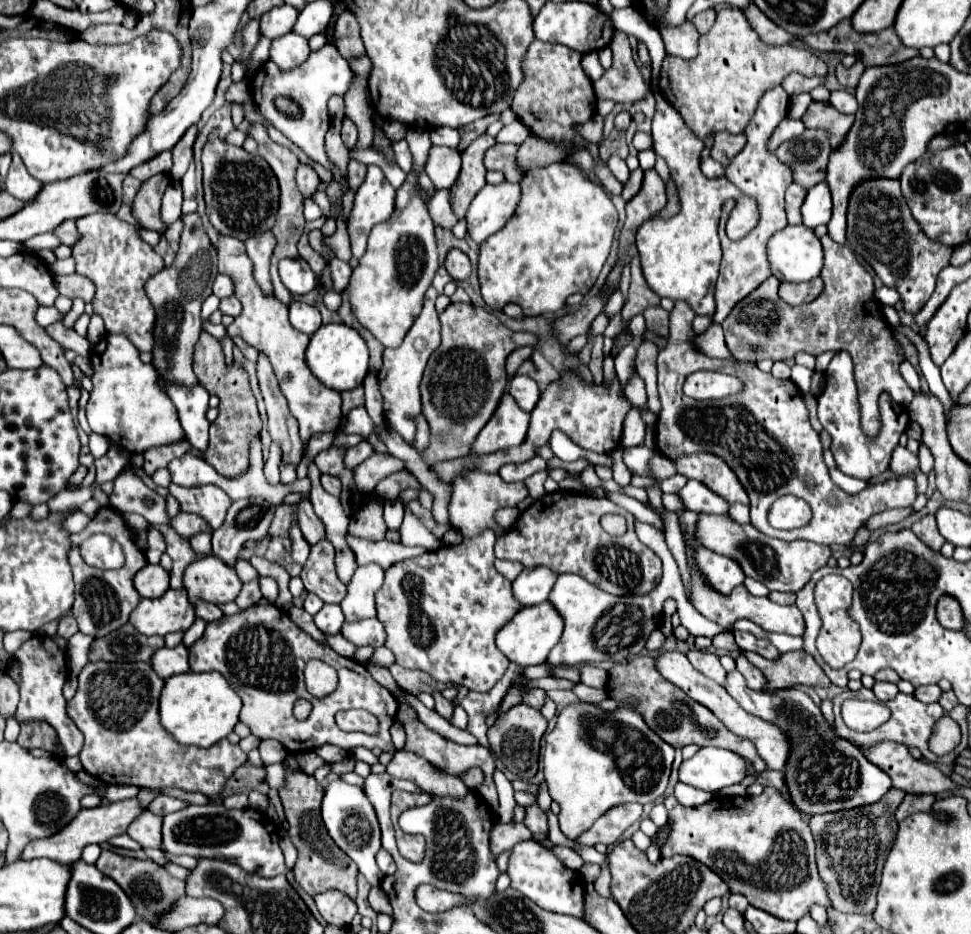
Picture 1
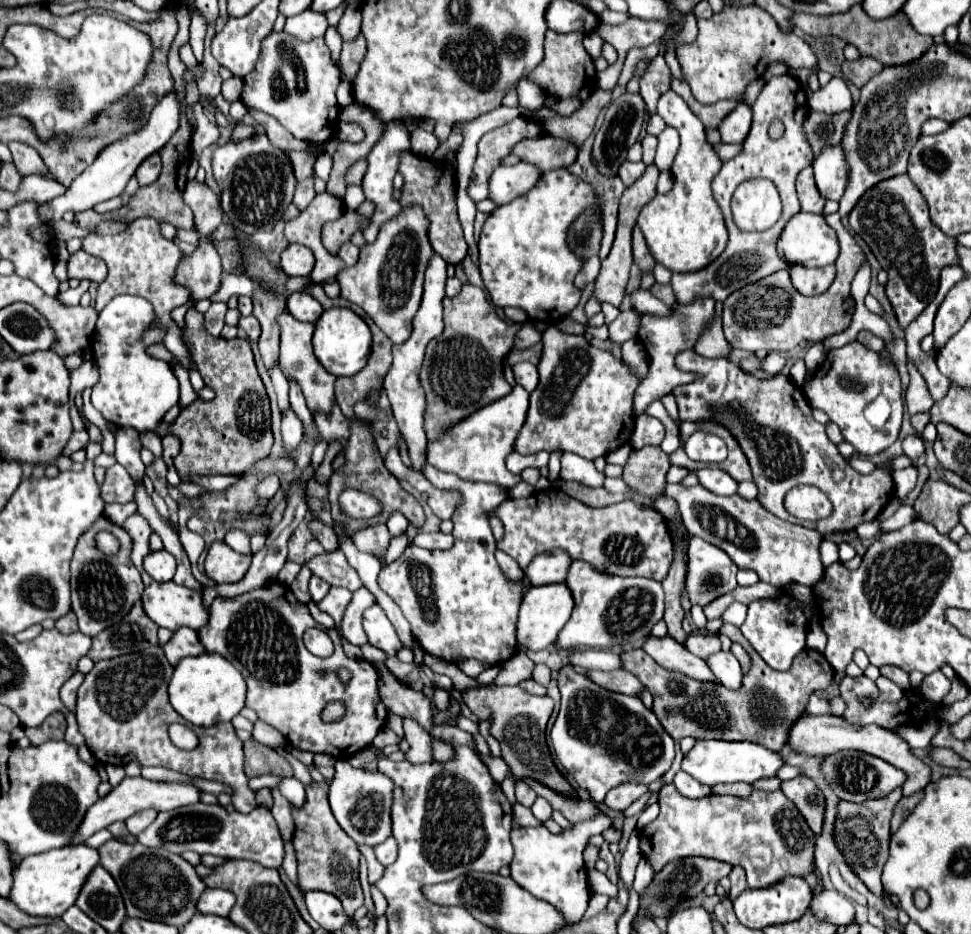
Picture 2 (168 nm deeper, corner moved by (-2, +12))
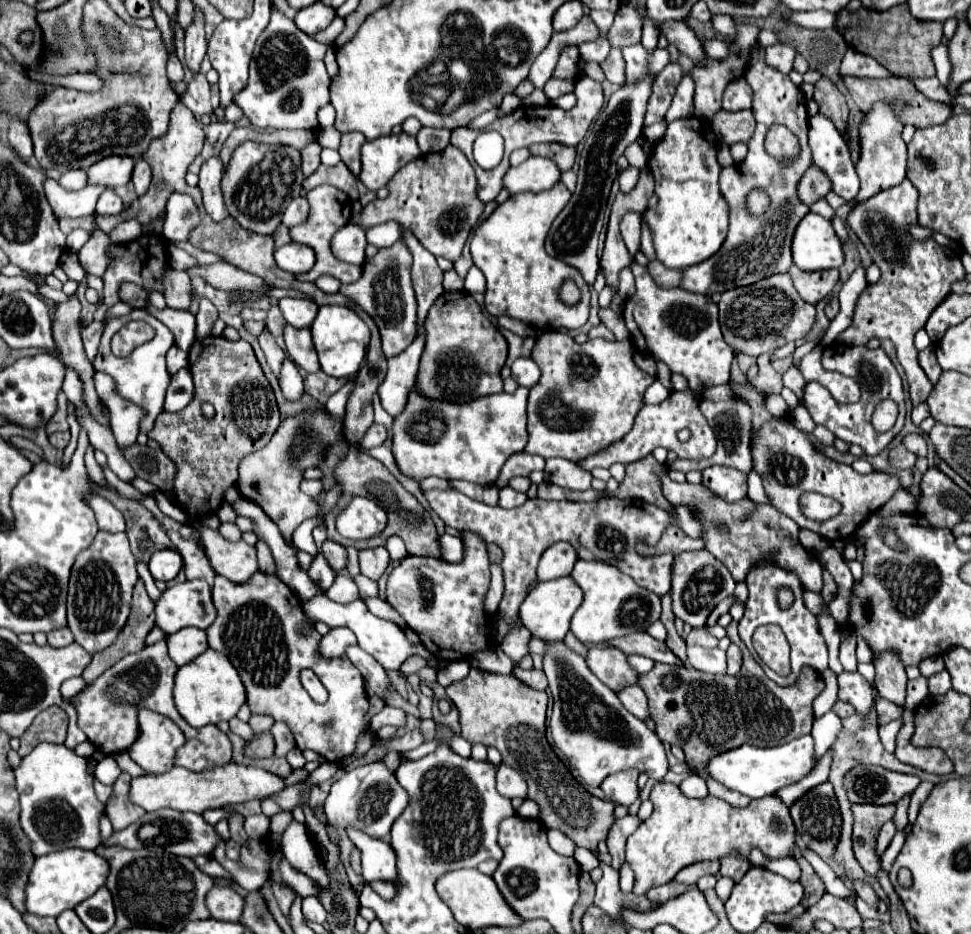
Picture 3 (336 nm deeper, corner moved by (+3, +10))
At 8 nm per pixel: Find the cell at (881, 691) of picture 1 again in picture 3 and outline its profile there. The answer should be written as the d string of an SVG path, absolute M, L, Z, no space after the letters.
M877 698L877 724L879 726L883 726L883 724L887 724L887 722L891 722L891 720L897 720L897 718L901 718L901 714L903 714L903 710L899 708L899 706L895 706L895 704L891 704L889 700L883 700L883 698Z

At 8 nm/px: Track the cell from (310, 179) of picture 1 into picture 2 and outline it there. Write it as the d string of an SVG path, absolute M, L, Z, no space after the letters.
M310 176L310 178L306 178L304 182L298 182L296 194L294 194L294 204L296 204L300 210L304 210L304 208L308 206L308 202L312 202L314 196L316 196L316 192L314 192L314 178Z

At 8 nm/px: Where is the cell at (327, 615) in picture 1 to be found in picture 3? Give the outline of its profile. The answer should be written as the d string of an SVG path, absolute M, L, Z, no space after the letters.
M339 574L335 578L335 584L325 594L327 594L327 598L331 598L333 602L339 602L339 604L349 604L353 600L359 600L359 588L357 588L355 580L351 576L343 576L343 574Z

